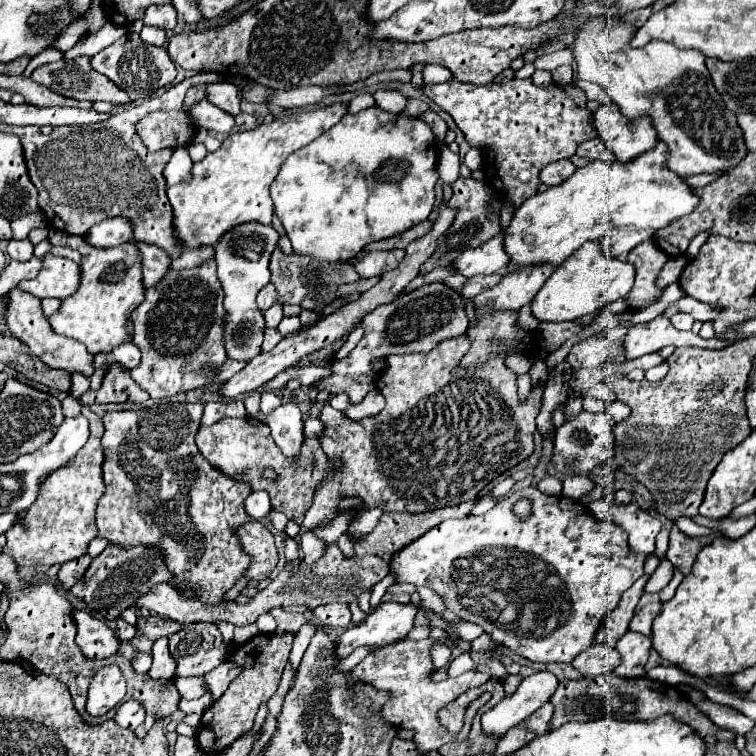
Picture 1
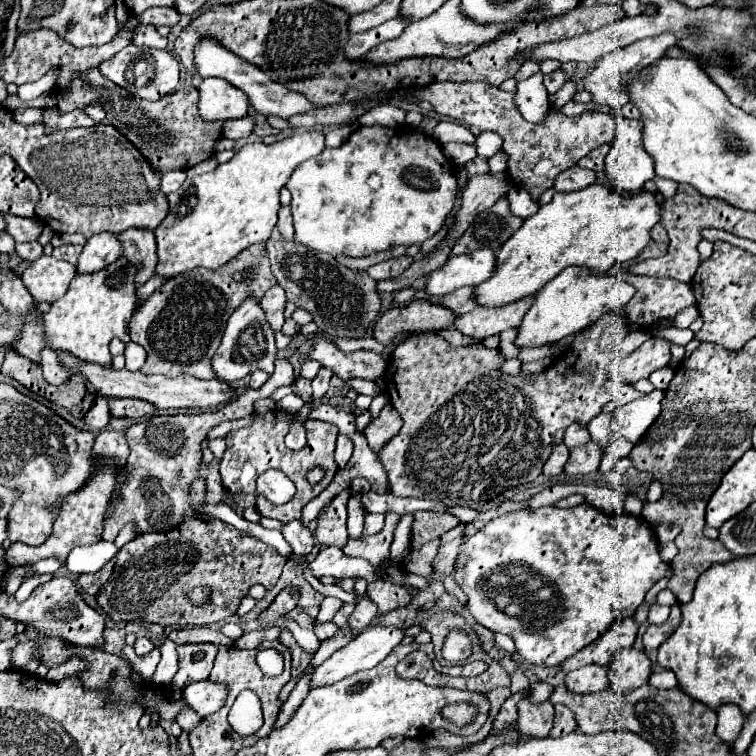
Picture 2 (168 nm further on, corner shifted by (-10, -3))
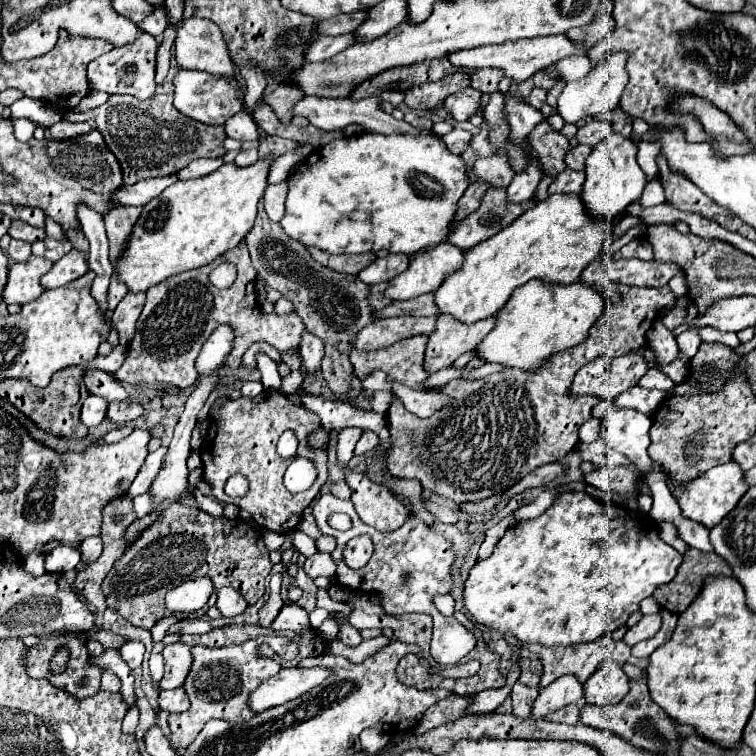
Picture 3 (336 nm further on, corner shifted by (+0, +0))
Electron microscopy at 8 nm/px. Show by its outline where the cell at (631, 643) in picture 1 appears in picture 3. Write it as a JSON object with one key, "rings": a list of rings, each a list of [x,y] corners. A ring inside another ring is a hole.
{"rings":[[[604,661],[598,671],[584,683],[584,701],[598,707],[612,707],[628,691],[628,677],[620,663]]]}

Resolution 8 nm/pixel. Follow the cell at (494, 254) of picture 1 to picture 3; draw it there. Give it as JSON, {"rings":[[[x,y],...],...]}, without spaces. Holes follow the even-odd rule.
{"rings":[[[440,243],[438,247],[432,247],[414,257],[410,267],[390,281],[384,297],[390,301],[404,301],[432,293],[438,289],[438,283],[450,275],[450,271],[458,271],[458,267],[462,267],[462,259],[464,253],[458,247],[452,243]]]}

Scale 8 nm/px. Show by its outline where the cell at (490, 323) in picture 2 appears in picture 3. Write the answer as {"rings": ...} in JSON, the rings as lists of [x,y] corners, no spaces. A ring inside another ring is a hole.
{"rings":[[[440,315],[434,331],[428,337],[424,369],[428,373],[436,373],[440,369],[450,367],[462,353],[472,351],[478,341],[494,327],[494,317],[482,319],[482,323],[454,323],[450,315]]]}

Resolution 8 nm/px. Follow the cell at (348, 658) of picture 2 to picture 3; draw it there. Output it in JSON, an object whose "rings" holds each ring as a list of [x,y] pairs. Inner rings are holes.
{"rings":[[[324,667],[280,669],[278,675],[260,683],[248,695],[248,701],[246,701],[248,709],[254,713],[262,713],[266,709],[284,705],[284,703],[300,697],[302,693],[310,691],[318,683],[322,683],[322,679],[326,679],[326,675],[328,675],[328,671]]]}

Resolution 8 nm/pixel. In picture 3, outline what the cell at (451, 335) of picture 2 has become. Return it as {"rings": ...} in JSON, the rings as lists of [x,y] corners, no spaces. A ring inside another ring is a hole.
{"rings":[[[390,317],[390,319],[376,319],[366,325],[354,337],[352,345],[360,351],[376,351],[382,347],[390,347],[398,339],[406,339],[412,335],[428,335],[434,331],[436,317]]]}

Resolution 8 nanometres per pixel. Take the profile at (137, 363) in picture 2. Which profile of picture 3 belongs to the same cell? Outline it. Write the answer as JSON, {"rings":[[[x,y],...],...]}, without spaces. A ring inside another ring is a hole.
{"rings":[[[122,345],[114,347],[110,355],[96,355],[92,361],[88,361],[88,369],[96,369],[96,371],[106,371],[106,373],[114,373],[120,365],[122,359],[126,357],[126,349]]]}

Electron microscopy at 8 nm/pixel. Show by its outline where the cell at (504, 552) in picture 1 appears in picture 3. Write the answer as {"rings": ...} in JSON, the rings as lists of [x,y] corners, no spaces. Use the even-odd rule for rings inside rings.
{"rings":[[[562,491],[554,499],[552,507],[546,509],[538,519],[520,521],[520,523],[512,525],[504,533],[504,537],[496,543],[494,553],[488,559],[478,561],[470,569],[468,579],[466,579],[466,587],[464,587],[464,603],[466,603],[466,609],[470,611],[470,615],[474,617],[474,621],[478,625],[484,625],[488,629],[496,629],[500,633],[512,631],[524,643],[540,643],[544,647],[588,643],[588,641],[594,641],[594,639],[598,639],[598,637],[602,637],[602,635],[606,635],[606,633],[616,631],[618,627],[622,627],[628,621],[628,617],[634,611],[638,611],[638,605],[640,605],[642,599],[650,597],[660,585],[666,585],[666,583],[670,583],[674,579],[680,563],[682,563],[682,555],[678,551],[674,551],[674,547],[670,547],[668,543],[664,543],[660,539],[656,521],[650,519],[648,513],[642,515],[642,511],[630,511],[630,509],[620,507],[620,505],[614,505],[614,503],[602,503],[600,499],[590,497],[586,491]]]}

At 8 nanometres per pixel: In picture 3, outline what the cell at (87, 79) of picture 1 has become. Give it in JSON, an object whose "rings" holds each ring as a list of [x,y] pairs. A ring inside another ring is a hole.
{"rings":[[[112,95],[108,105],[85,113],[70,113],[63,120],[84,122],[94,119],[96,129],[102,133],[106,147],[116,155],[122,181],[132,185],[146,177],[164,177],[178,173],[190,161],[200,157],[224,157],[226,131],[222,125],[204,125],[182,115],[172,105],[172,95],[154,95],[150,99],[136,99],[132,95]]]}

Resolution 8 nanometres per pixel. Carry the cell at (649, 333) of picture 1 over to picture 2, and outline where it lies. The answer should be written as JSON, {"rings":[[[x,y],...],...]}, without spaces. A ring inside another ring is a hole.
{"rings":[[[662,336],[648,338],[640,348],[636,348],[622,364],[622,378],[628,384],[634,384],[640,378],[648,378],[654,370],[668,366],[672,342]]]}

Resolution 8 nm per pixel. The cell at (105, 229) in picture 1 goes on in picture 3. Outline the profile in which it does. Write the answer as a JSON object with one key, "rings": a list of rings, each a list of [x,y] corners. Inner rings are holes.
{"rings":[[[70,251],[70,255],[62,257],[58,263],[54,263],[54,267],[42,275],[40,283],[44,289],[56,289],[56,287],[62,287],[78,277],[82,277],[84,273],[88,271],[88,265],[84,261],[84,255],[80,251]]]}

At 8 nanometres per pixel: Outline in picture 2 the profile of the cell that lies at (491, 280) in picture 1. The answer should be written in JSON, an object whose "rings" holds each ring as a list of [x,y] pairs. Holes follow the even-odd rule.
{"rings":[[[464,286],[464,288],[458,288],[458,290],[450,292],[450,294],[446,294],[440,300],[440,304],[448,306],[456,314],[466,314],[466,312],[470,312],[470,310],[474,310],[478,306],[478,302],[474,298],[474,288],[472,286]]]}

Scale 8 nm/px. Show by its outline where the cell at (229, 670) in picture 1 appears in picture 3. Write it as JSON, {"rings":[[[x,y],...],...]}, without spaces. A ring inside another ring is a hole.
{"rings":[[[178,687],[174,691],[160,691],[158,707],[168,713],[184,713],[184,711],[188,711],[190,701],[186,699],[186,691],[182,691],[182,687]]]}

